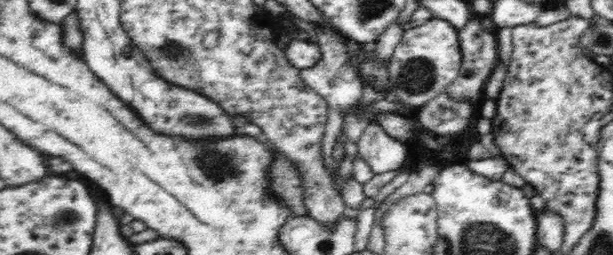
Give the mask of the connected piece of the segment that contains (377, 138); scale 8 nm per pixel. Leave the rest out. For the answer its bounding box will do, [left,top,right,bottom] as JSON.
[358,121,408,174]

